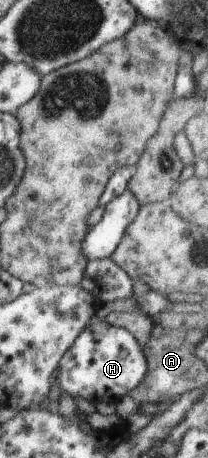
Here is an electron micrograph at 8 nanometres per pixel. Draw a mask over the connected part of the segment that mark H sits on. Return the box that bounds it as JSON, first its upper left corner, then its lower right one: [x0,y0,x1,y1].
[59,318,147,404]

